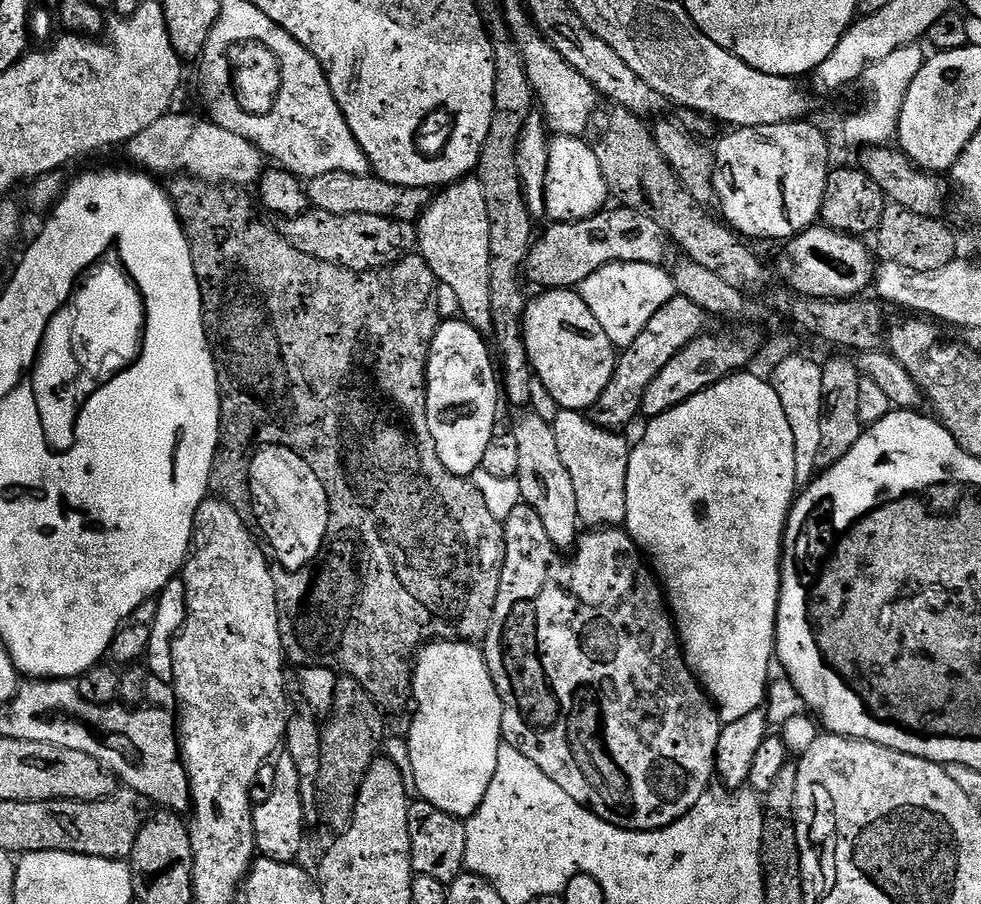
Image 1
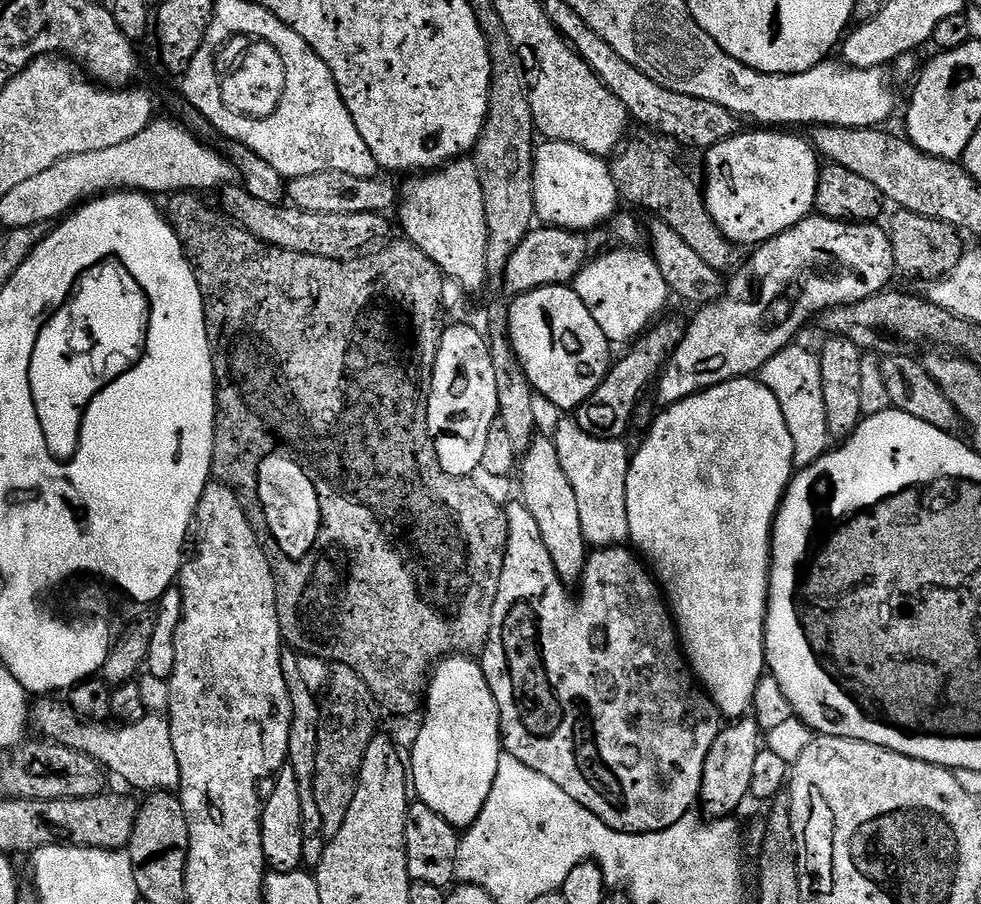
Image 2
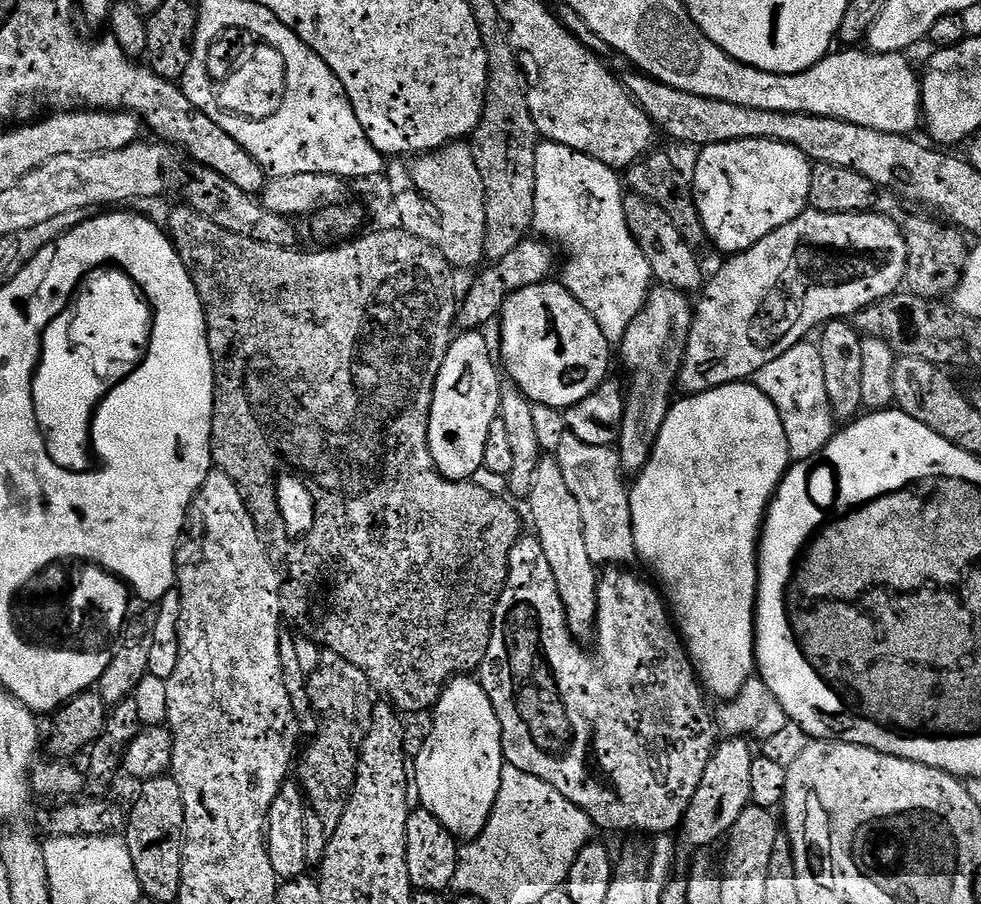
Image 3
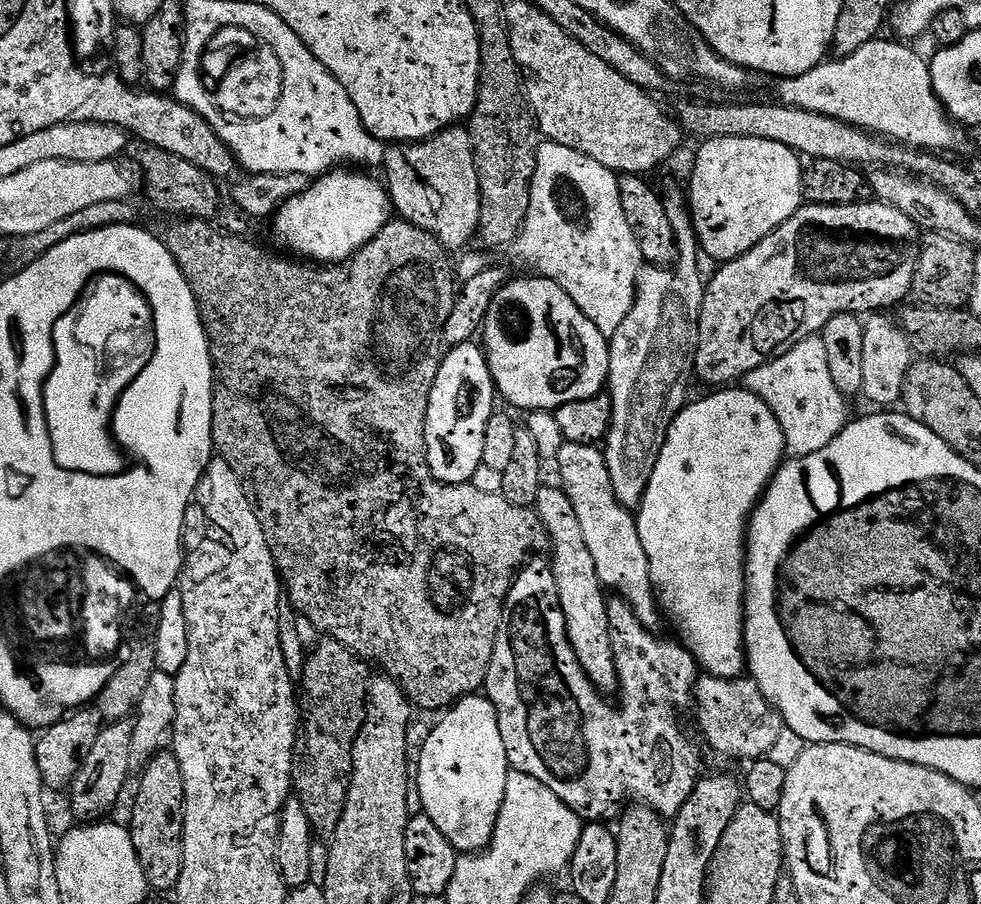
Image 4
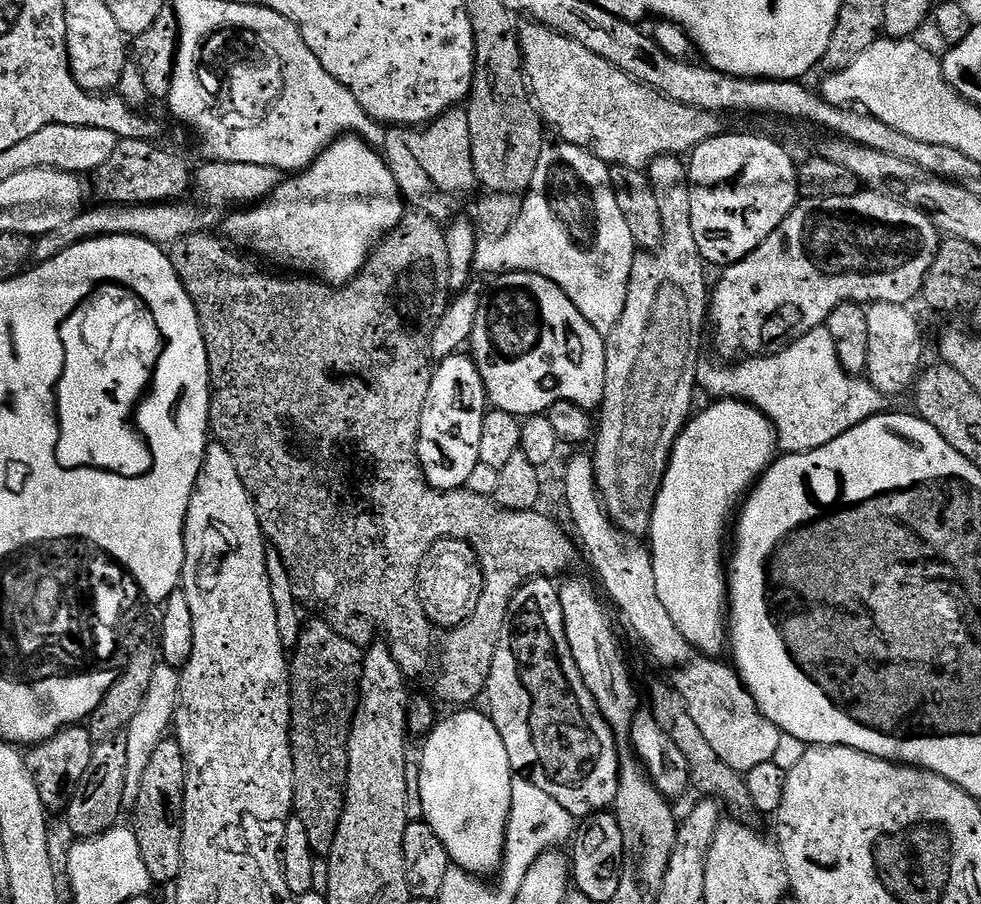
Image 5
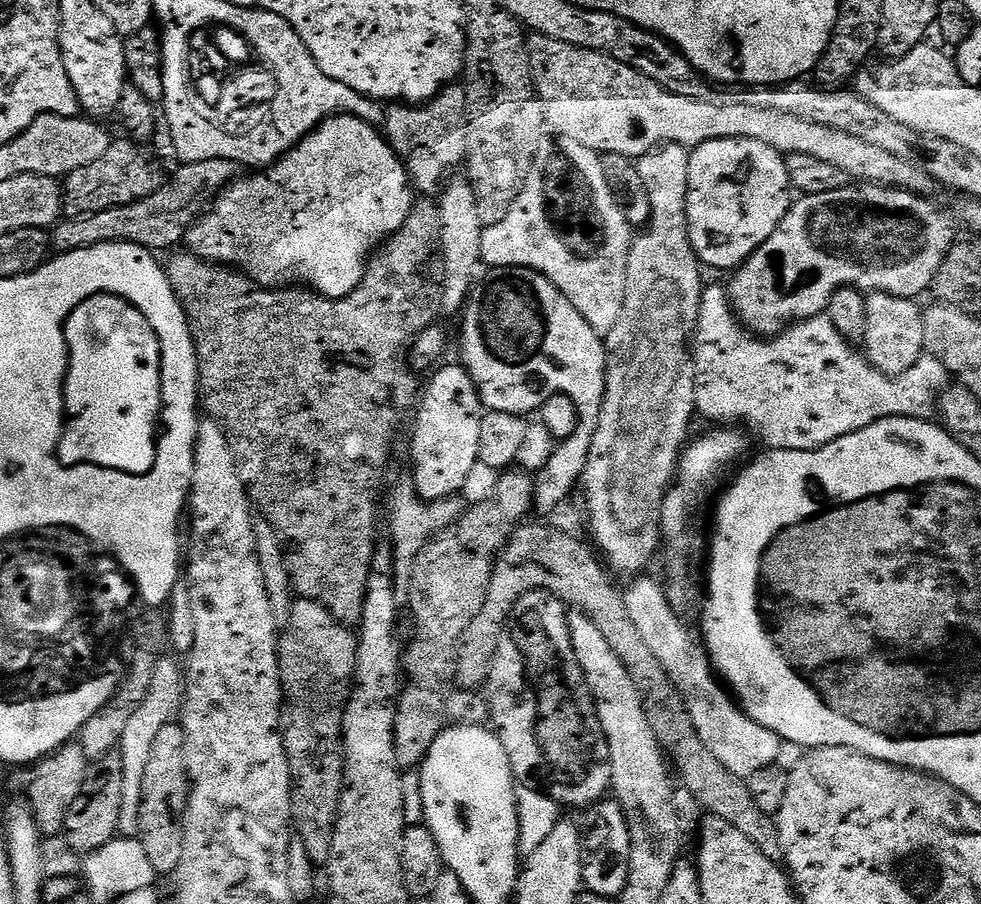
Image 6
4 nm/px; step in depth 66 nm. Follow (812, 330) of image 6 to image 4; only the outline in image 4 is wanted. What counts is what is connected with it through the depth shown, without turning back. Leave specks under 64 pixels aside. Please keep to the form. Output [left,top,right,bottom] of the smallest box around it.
[742,335,849,457]

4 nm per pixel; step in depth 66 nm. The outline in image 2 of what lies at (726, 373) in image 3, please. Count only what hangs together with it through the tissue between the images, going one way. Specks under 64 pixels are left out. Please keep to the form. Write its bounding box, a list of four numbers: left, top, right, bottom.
[654,214,898,406]

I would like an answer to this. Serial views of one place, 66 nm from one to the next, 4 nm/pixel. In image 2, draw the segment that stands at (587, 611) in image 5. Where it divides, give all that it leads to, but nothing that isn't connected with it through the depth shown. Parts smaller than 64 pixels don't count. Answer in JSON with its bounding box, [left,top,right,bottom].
[518,435,590,586]

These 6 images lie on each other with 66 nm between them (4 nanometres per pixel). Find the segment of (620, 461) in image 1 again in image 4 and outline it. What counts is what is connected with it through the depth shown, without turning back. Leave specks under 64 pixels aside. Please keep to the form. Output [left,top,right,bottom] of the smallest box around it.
[555,443,662,630]

